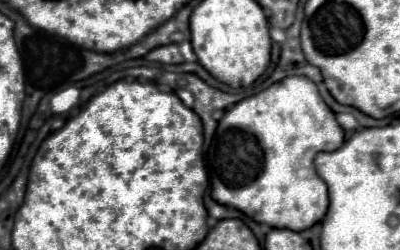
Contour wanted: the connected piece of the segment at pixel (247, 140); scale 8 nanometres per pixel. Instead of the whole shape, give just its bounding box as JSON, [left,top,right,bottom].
[211,77,345,231]

